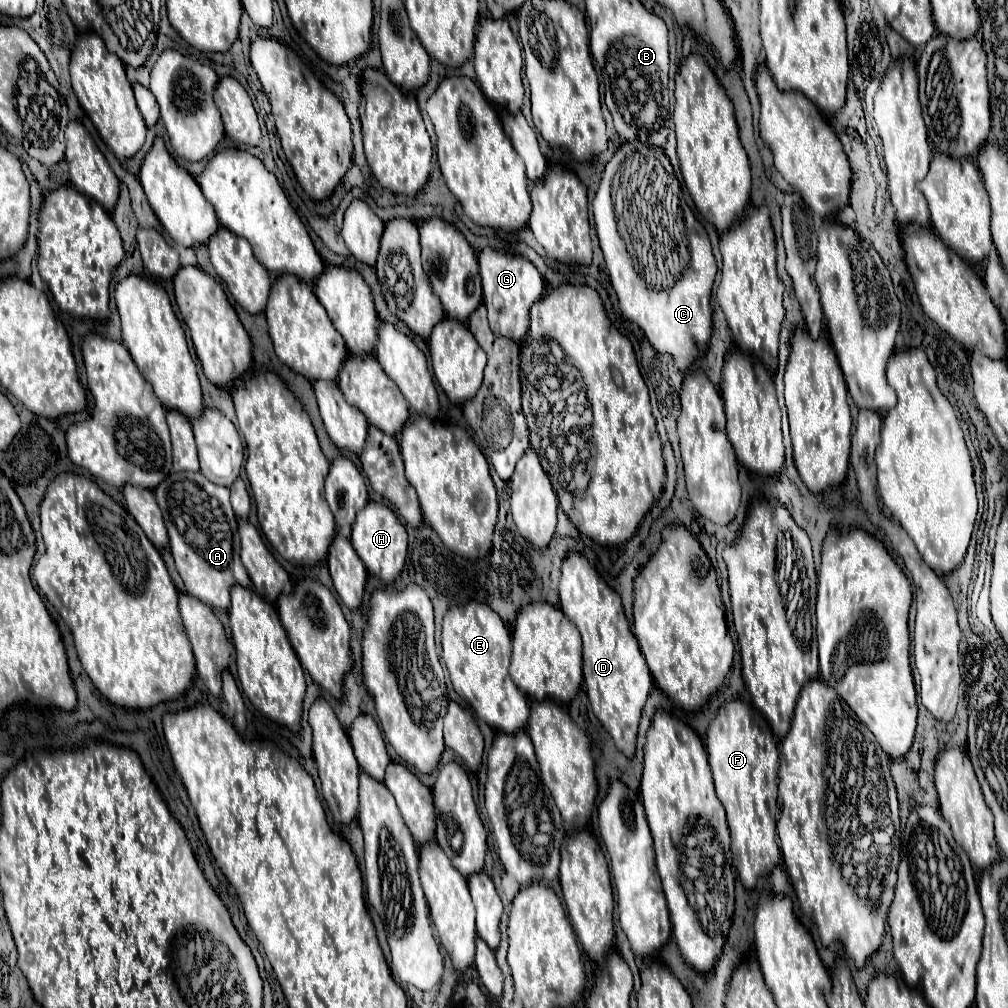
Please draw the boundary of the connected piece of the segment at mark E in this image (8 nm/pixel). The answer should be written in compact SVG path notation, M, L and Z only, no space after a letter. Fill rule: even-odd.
M467 601L465 605L451 607L443 617L443 661L449 669L453 687L465 699L477 717L505 733L525 729L529 719L529 705L525 695L513 685L509 677L511 632L503 619L485 603Z

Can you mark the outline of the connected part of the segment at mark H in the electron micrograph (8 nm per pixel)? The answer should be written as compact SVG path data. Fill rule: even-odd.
M369 501L357 513L357 519L353 523L351 541L353 541L353 547L357 549L359 557L363 559L363 563L371 575L377 575L383 581L397 579L397 575L401 573L405 559L407 559L407 531L389 505Z

